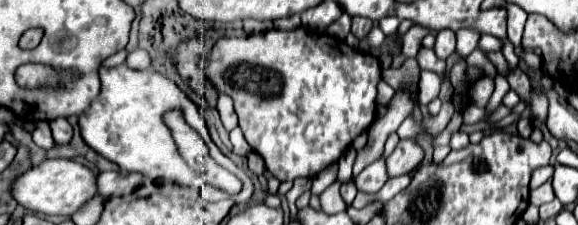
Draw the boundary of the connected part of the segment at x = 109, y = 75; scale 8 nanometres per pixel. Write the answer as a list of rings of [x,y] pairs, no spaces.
[[[126,63],[112,67],[112,69],[100,69],[100,95],[90,103],[90,107],[78,117],[78,127],[84,143],[92,147],[96,153],[106,157],[108,161],[116,163],[120,169],[128,173],[144,173],[152,179],[168,179],[182,185],[194,185],[192,169],[188,163],[180,157],[176,143],[168,131],[168,127],[162,123],[162,113],[174,107],[180,107],[184,113],[184,119],[202,135],[206,145],[210,147],[212,159],[232,171],[242,181],[242,191],[238,193],[238,203],[246,203],[252,197],[254,185],[250,177],[236,167],[222,151],[212,143],[206,123],[202,115],[198,113],[196,103],[166,75],[150,69],[130,69]]]

